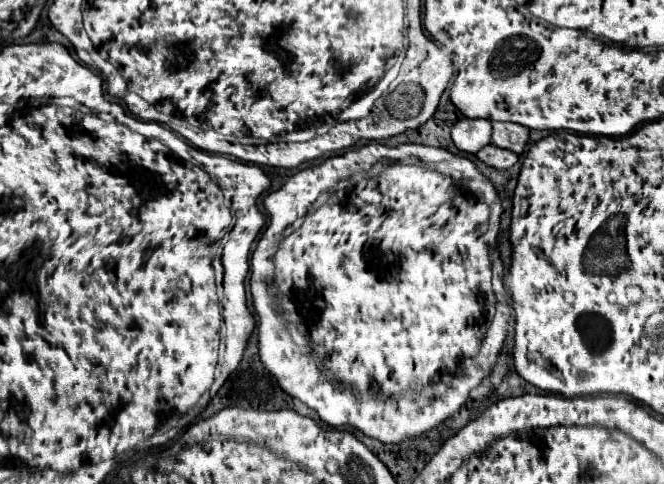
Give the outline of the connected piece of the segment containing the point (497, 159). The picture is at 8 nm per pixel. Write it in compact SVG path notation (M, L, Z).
M487 144L483 150L479 150L477 158L483 164L487 164L491 168L497 168L497 170L507 170L517 162L517 154L513 154L509 150L501 150L501 148L493 146L493 144Z

